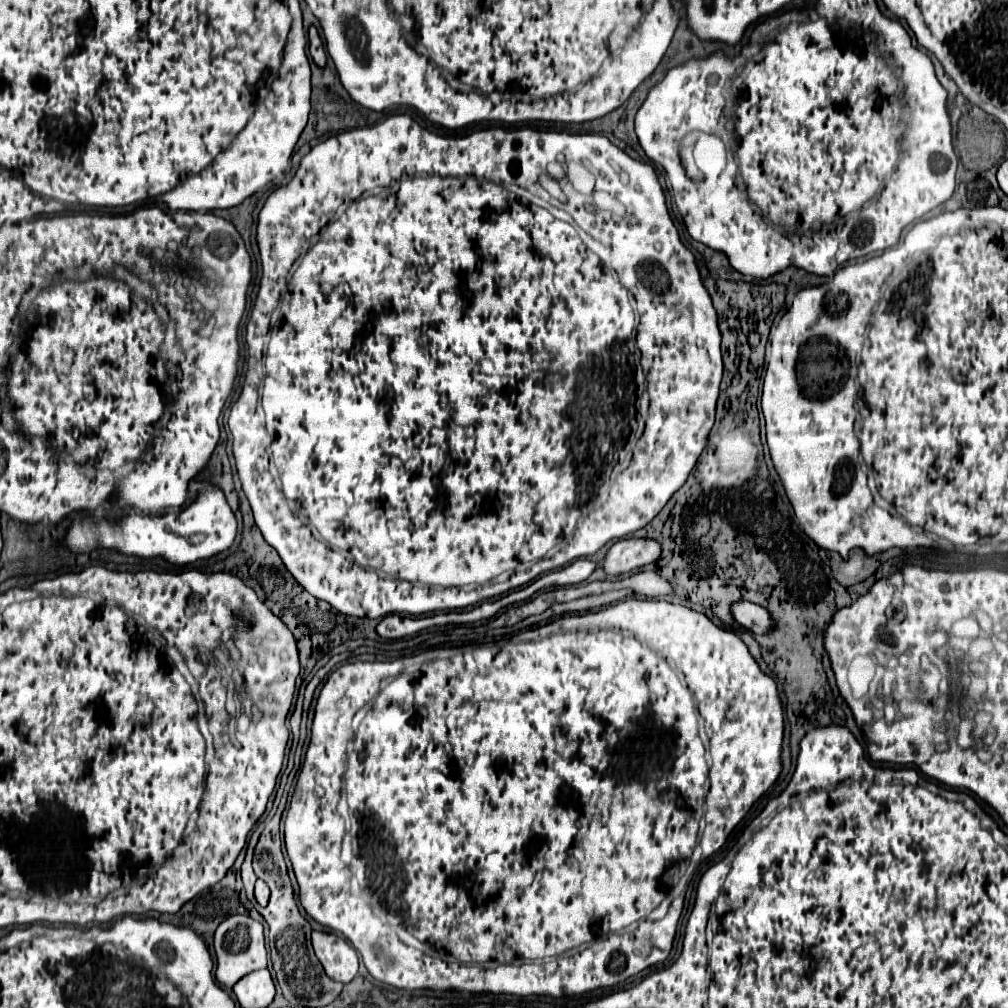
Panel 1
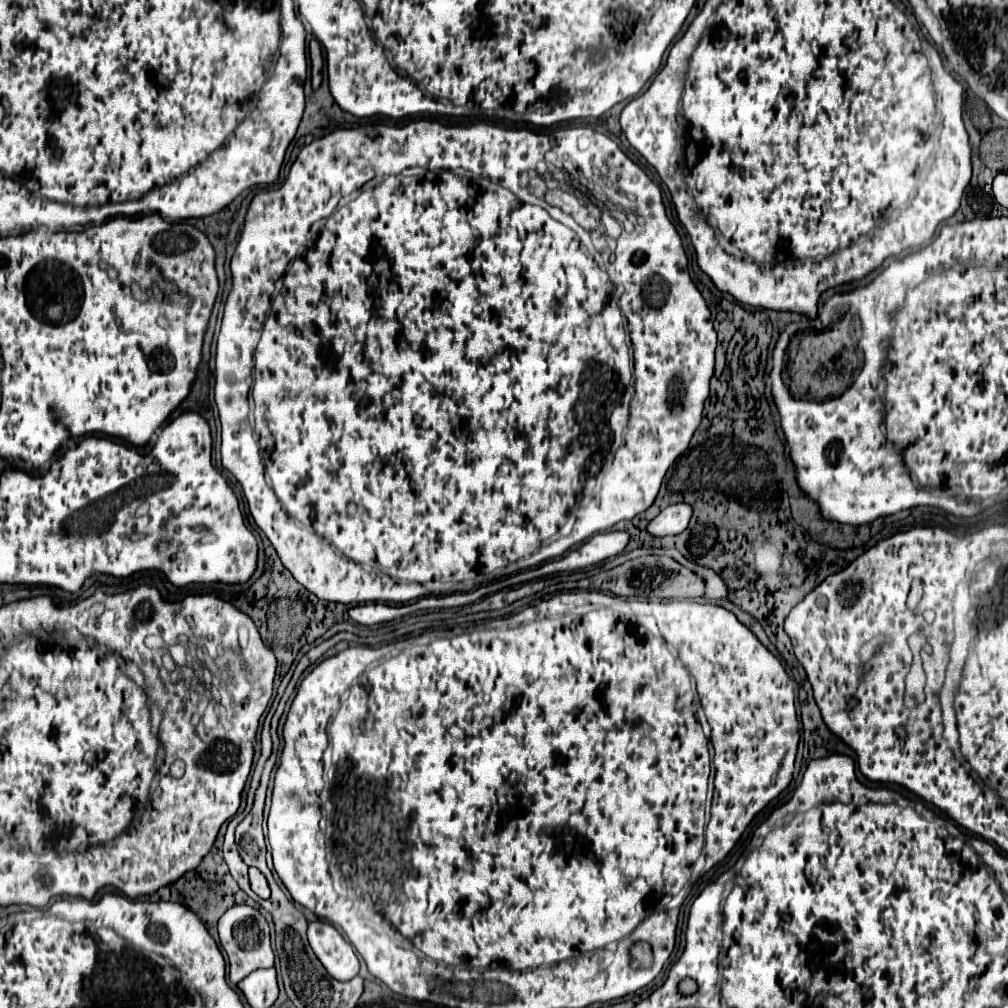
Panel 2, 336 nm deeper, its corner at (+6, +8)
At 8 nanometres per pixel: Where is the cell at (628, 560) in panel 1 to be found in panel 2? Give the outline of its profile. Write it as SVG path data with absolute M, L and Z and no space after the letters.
M673 504L659 512L657 518L653 518L647 524L647 534L651 536L669 536L669 534L681 534L691 518L691 506L687 504Z

